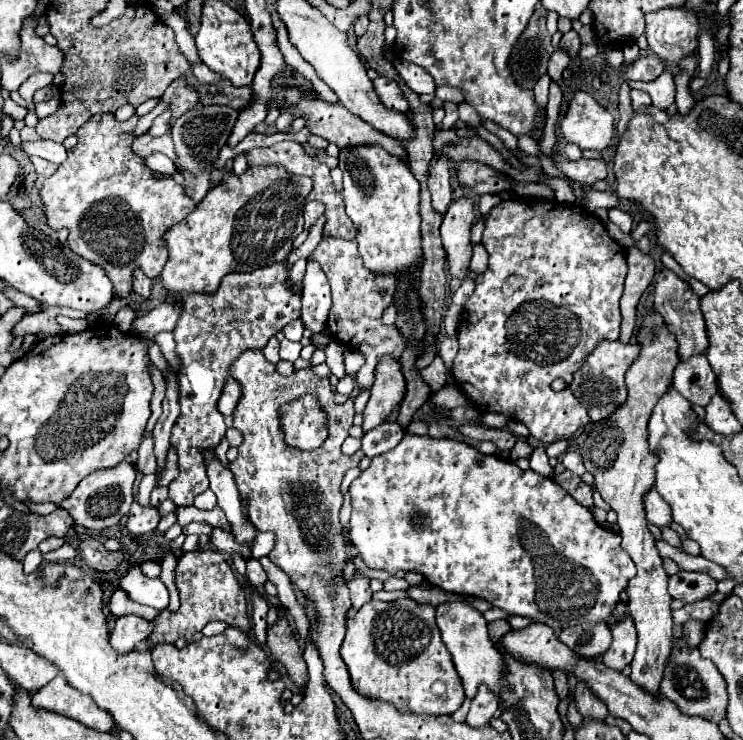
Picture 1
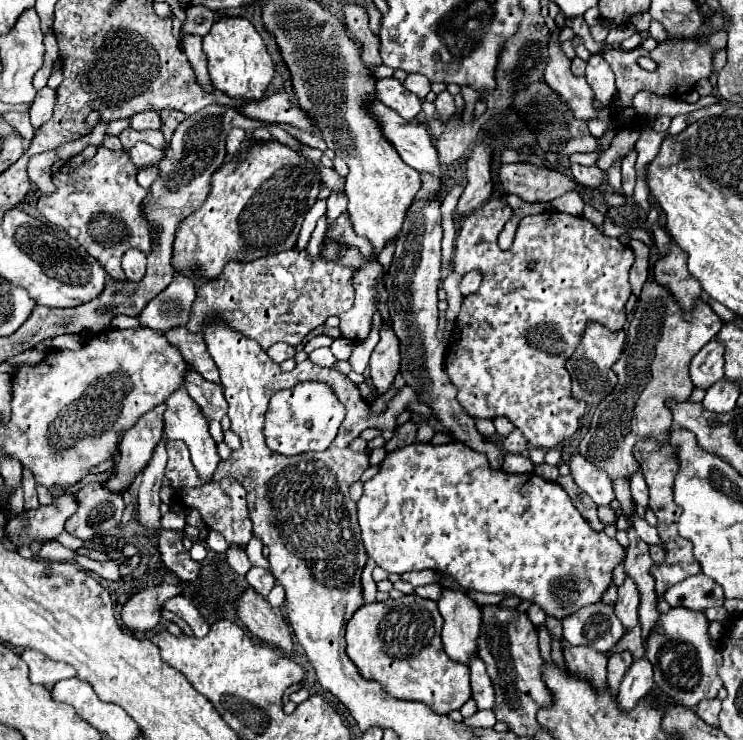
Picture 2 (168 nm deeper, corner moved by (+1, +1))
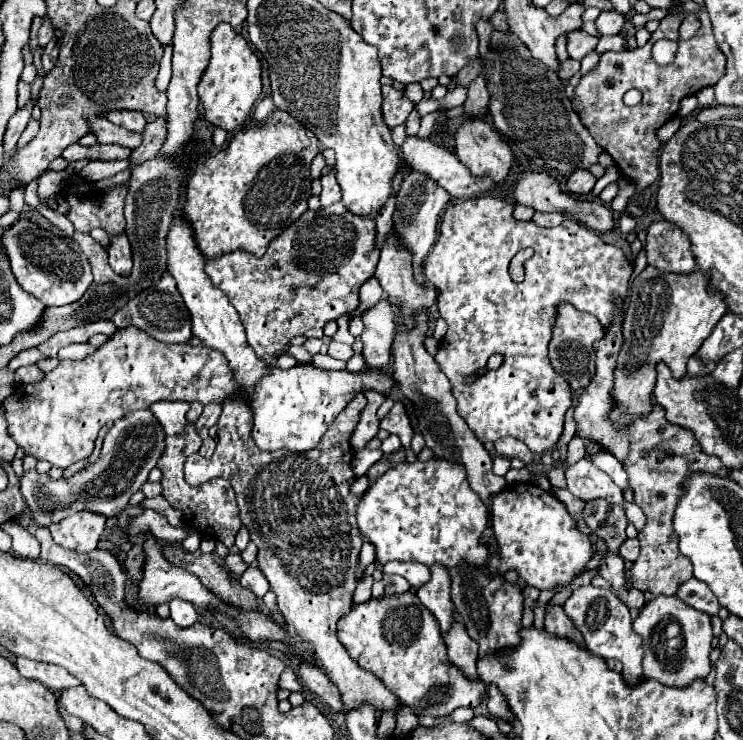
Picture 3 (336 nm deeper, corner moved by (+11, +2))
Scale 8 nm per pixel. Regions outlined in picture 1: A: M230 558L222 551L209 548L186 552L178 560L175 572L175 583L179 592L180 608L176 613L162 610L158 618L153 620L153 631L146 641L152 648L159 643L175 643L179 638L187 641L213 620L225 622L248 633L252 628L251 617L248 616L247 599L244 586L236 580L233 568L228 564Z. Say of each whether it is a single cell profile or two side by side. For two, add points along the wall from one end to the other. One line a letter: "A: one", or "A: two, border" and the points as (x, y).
A: one

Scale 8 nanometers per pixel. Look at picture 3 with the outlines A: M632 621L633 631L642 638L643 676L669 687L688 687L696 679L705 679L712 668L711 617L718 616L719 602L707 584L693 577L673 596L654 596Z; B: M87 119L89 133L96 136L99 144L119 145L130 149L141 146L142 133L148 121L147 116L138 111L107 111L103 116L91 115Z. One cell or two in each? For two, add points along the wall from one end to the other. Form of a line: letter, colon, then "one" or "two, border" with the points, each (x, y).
A: two, border (676, 594), (688, 605), (712, 616)
B: two, border (102, 116), (116, 125), (141, 133)

